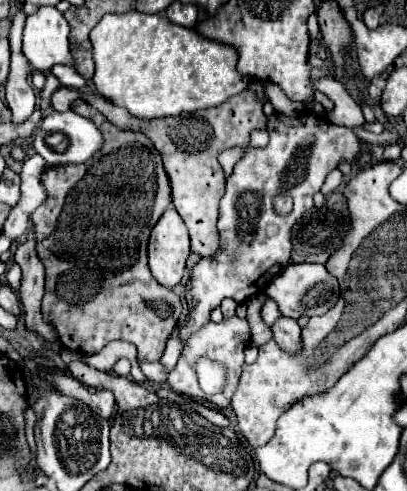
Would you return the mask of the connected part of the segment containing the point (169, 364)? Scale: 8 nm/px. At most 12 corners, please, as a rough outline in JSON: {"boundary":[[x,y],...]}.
{"boundary":[[179,329],[167,341],[161,365],[167,373],[173,371],[181,355]]}

